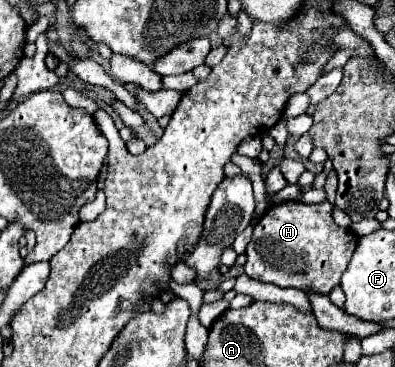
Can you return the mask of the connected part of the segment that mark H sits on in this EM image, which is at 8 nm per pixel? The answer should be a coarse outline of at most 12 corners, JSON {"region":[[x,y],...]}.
{"region":[[331,204],[253,226],[245,274],[329,294],[357,248]]}

